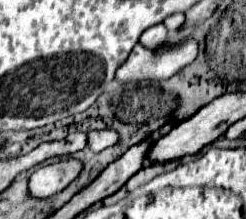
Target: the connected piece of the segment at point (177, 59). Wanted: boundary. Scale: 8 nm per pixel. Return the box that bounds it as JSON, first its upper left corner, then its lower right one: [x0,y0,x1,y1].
[115,39,199,83]

